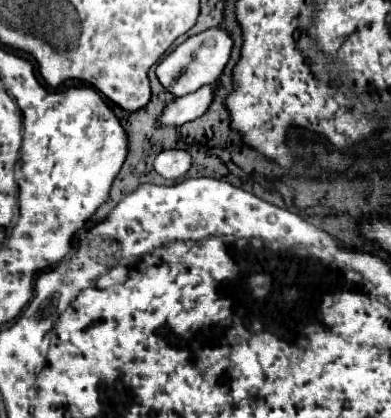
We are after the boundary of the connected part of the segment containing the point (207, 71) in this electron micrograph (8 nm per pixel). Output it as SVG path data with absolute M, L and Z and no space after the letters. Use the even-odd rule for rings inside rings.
M208 29L196 37L190 37L186 39L182 45L178 45L158 67L156 67L156 75L160 79L160 83L170 91L174 93L176 97L182 97L182 95L188 95L188 93L194 93L196 89L200 89L202 85L206 83L214 83L228 59L230 59L230 53L232 53L232 37L226 29ZM206 39L214 39L214 47L206 47L204 41Z

